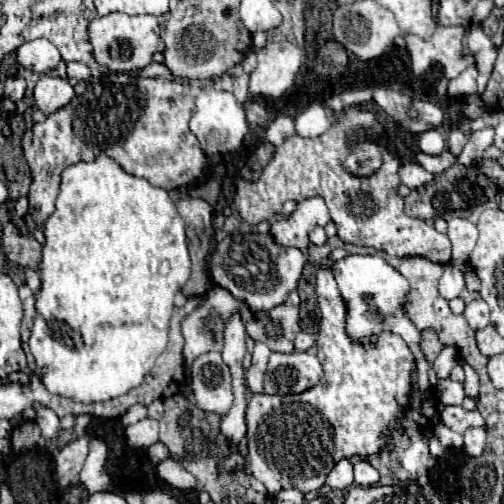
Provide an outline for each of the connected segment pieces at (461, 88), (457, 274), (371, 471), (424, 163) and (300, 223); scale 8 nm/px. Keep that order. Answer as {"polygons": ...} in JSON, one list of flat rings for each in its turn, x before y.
{"polygons":[[[468,67,458,77,450,79,450,83,448,83,448,95,462,99,462,97,468,97,468,95,476,93,476,77,478,77,476,67]],[[444,265,444,275,440,277,440,293,446,299,454,299,464,289,464,275,452,265]],[[368,461,354,463,354,483,361,486,371,486,378,483,380,475]],[[445,150,436,156,419,151,415,155,415,161,433,175,439,175,448,169,448,167,454,165,456,157,449,150]],[[312,197,302,203,298,203,298,209,290,215,284,217,270,227,270,235,278,245,284,247,298,247,306,249,308,247,308,235,316,225,326,225,328,223,328,207,322,197]]]}

